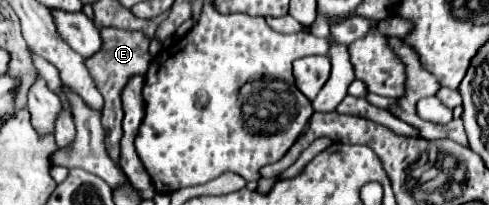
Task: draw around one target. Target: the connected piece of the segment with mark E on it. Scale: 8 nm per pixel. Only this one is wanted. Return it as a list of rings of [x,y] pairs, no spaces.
[[[105,28],[101,30],[103,46],[101,50],[85,60],[85,66],[95,80],[97,90],[105,98],[105,108],[103,108],[103,118],[101,122],[105,124],[105,146],[109,156],[119,162],[119,140],[123,136],[121,130],[121,120],[123,120],[123,108],[121,108],[121,90],[127,84],[127,80],[135,74],[145,74],[149,64],[151,64],[151,54],[149,54],[149,36],[143,32],[129,32],[129,30],[117,30],[117,28]]]

